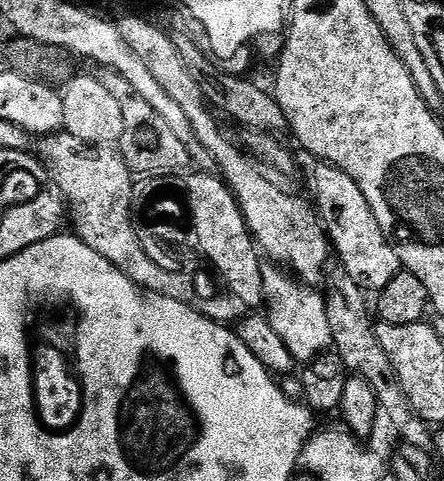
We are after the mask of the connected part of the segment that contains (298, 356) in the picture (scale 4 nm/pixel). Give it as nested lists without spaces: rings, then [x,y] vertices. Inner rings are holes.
[[[264,269],[263,272],[263,300],[265,317],[270,322],[273,332],[280,337],[280,342],[287,349],[292,363],[310,364],[324,357],[333,346],[324,299],[307,295],[307,290],[304,287],[299,288],[290,275],[283,276],[282,269],[271,269],[273,270]]]

